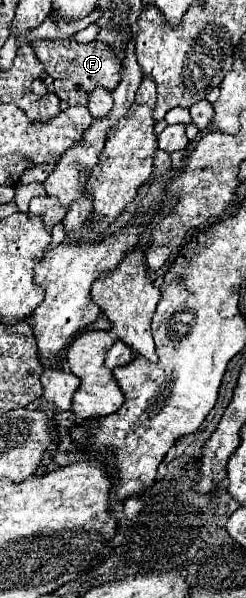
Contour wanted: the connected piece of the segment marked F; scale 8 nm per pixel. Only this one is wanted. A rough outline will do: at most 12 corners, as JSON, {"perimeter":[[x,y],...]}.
{"perimeter":[[33,44],[69,106],[113,90],[121,64],[105,44]]}

